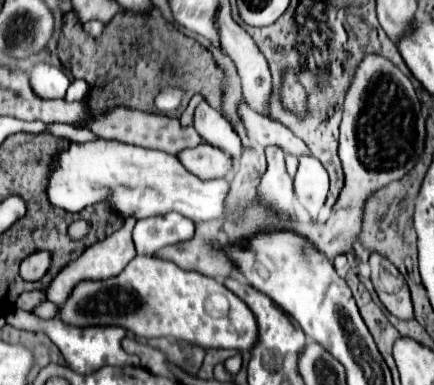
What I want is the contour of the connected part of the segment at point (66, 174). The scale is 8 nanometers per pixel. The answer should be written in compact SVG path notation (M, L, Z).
M102 138L88 144L72 142L68 150L62 150L56 166L52 166L48 184L50 204L72 212L80 212L82 208L98 202L108 202L112 210L120 212L124 218L136 216L140 220L166 212L178 212L192 222L230 220L238 224L244 212L240 204L234 210L226 208L228 192L230 182L226 178L196 178L172 154Z

